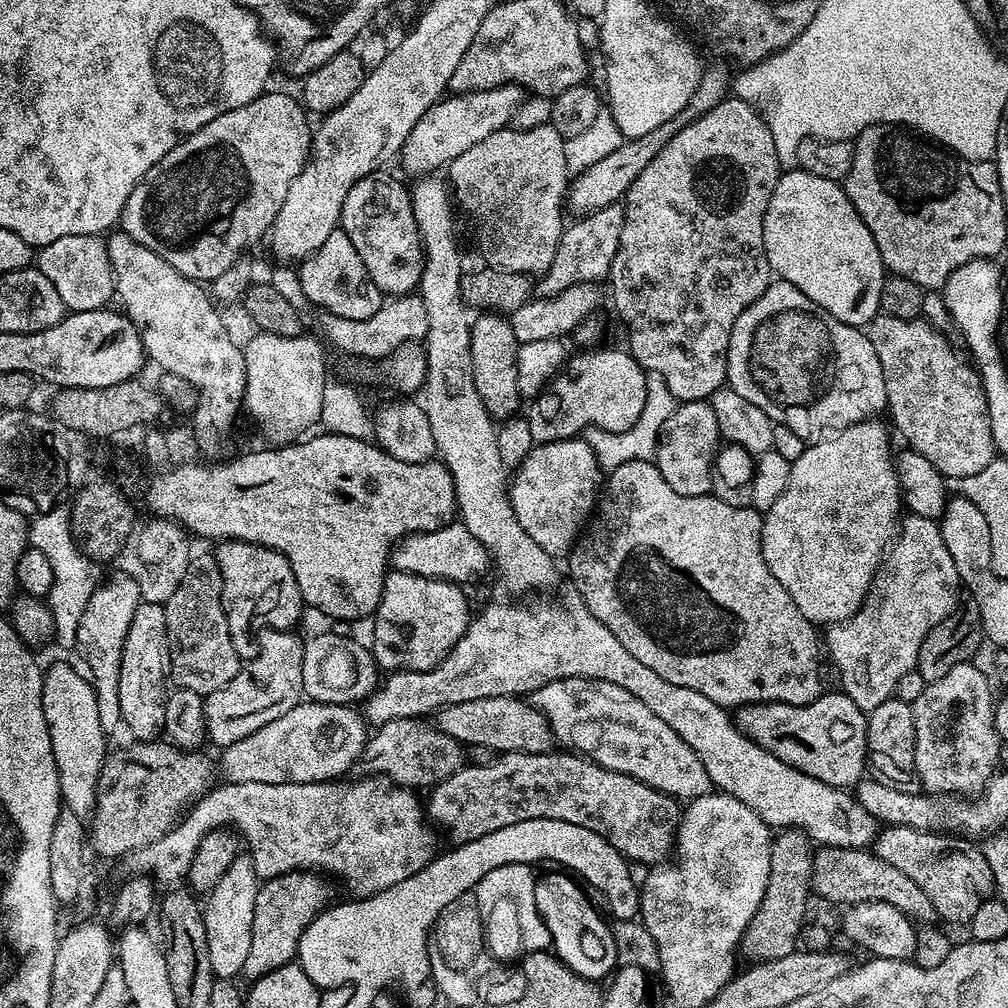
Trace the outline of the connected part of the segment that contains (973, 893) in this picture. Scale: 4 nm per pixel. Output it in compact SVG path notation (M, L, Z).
M884 826L879 829L874 841L874 851L882 862L890 862L911 878L930 898L937 917L952 924L967 925L974 918L984 900L993 895L994 885L990 862L986 862L983 851L976 848L971 839L943 831L923 832L910 826Z

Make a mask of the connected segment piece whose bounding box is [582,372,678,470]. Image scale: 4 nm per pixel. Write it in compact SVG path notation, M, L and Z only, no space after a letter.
M645 372L644 378L642 403L639 405L640 413L637 414L636 421L629 428L609 430L593 426L583 433L582 439L592 448L601 469L611 470L635 460L652 460L655 457L656 444L660 440L660 432L664 424L676 413L678 402L670 394L666 382L662 382L662 374Z

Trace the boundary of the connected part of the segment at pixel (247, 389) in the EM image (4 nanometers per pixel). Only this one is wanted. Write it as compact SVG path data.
M257 333L250 343L244 347L246 362L246 386L244 387L243 405L258 424L265 440L273 447L283 447L295 443L303 437L313 425L320 421L323 391L328 379L326 358L323 348L308 334L299 336L278 336L268 333Z

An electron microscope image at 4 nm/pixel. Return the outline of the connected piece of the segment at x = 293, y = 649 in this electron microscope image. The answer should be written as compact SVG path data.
M268 628L259 633L260 652L247 661L230 678L222 690L214 690L204 697L204 727L209 741L213 740L220 750L232 743L254 734L262 726L267 726L276 718L281 718L288 710L293 710L305 699L302 686L302 654L304 640L292 632L280 628Z

